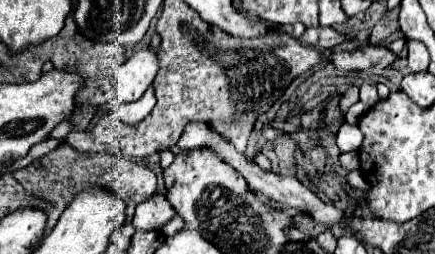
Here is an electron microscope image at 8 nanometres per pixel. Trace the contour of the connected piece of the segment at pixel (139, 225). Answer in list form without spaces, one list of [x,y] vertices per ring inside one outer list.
[[[157,194],[135,208],[133,226],[135,230],[161,230],[175,216],[173,206],[165,196]]]

